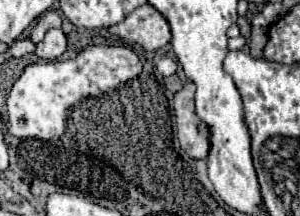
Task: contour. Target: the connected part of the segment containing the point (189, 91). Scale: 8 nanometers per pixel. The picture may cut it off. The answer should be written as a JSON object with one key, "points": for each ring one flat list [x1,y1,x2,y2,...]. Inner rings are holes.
{"points":[[185,82,185,86,175,94,175,118,177,118,177,136,181,148,195,160,205,160,209,156,211,132,205,122,195,114,195,84]]}

